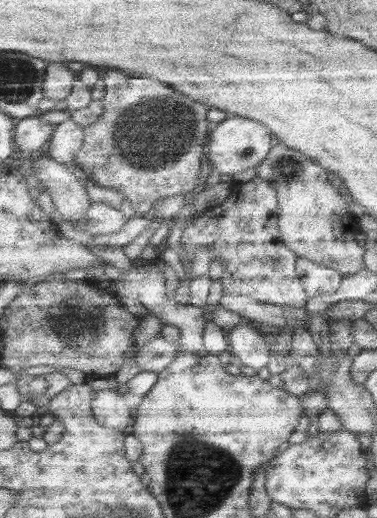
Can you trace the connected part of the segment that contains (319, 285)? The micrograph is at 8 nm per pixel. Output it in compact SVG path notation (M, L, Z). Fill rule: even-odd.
M307 258L299 260L297 274L299 274L299 284L305 284L309 300L315 296L335 294L337 290L341 290L341 284L345 280L345 276L339 270L331 270Z

